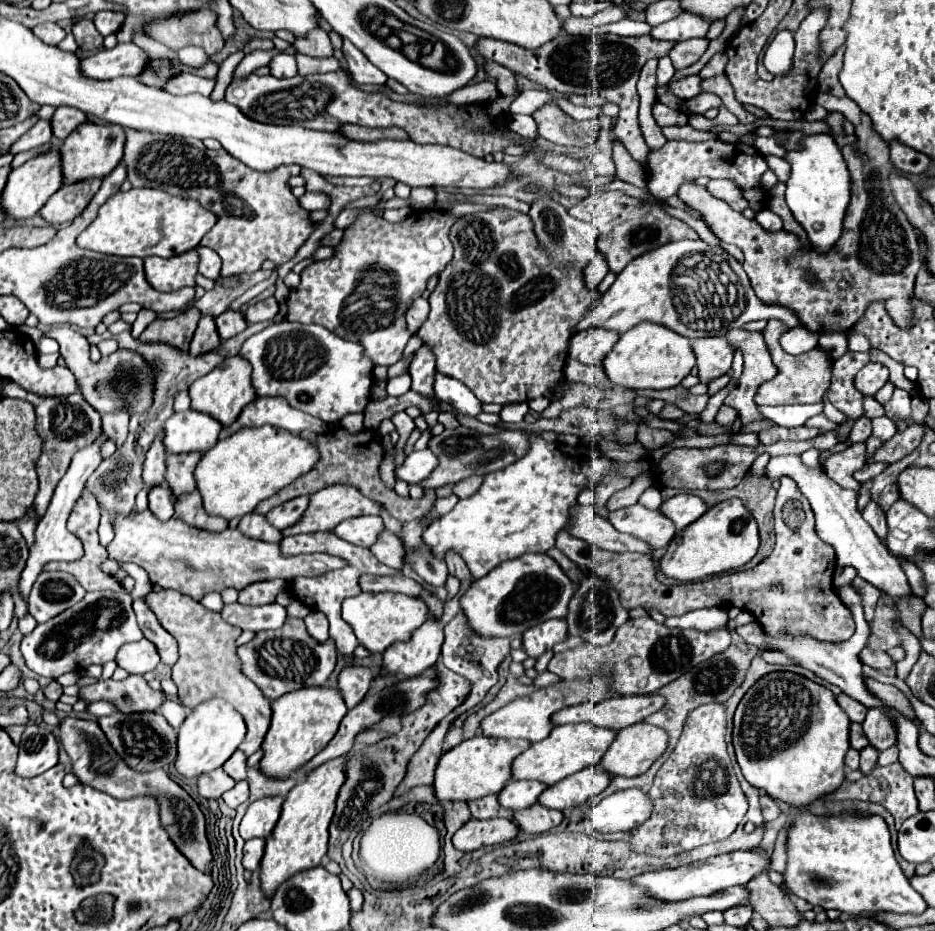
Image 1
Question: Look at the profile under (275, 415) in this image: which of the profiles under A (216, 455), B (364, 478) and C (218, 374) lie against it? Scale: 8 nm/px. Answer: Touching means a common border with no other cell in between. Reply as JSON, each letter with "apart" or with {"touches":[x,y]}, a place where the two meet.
{"A":{"touches":[270,425]},"B":{"touches":[314,433]},"C":{"touches":[240,412]}}

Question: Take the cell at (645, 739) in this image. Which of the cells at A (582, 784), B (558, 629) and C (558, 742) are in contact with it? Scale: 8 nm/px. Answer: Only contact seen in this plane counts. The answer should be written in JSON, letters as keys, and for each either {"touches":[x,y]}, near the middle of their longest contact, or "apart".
{"A":{"touches":[606,769]},"B":"apart","C":{"touches":[608,746]}}

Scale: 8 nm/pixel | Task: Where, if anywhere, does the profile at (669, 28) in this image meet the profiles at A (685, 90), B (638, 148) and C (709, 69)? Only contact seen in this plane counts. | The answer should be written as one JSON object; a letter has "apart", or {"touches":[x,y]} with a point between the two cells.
{"A":"apart","B":{"touches":[660,39]},"C":"apart"}

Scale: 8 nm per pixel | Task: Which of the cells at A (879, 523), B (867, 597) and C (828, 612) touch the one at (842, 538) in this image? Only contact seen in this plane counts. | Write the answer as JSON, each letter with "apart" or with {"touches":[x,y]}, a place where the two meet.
{"A":{"touches":[871,528]},"B":{"touches":[868,582]},"C":{"touches":[813,516]}}

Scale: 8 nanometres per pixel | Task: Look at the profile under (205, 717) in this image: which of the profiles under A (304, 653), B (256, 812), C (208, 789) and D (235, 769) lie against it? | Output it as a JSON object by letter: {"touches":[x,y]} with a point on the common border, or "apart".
{"A":"apart","B":"apart","C":{"touches":[208,773]},"D":{"touches":[229,757]}}

